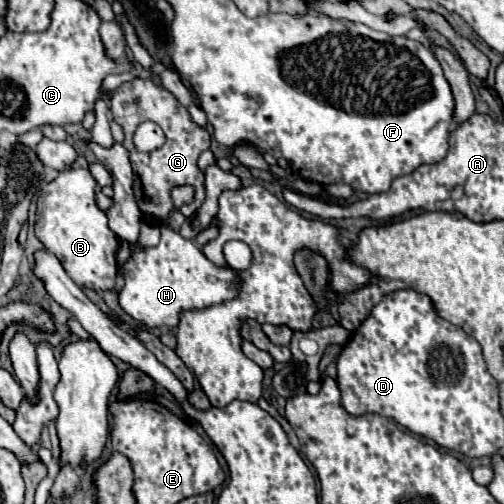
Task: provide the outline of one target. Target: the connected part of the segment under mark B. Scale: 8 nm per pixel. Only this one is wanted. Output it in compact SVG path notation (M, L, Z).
M70 168L60 172L56 180L44 184L40 190L34 230L36 238L48 252L54 252L76 284L92 290L112 290L118 280L116 250L120 240L108 228L106 214L96 206L94 186L96 180L88 170Z

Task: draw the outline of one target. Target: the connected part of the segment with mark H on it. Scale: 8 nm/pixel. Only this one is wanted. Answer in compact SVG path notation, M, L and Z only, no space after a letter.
M168 230L168 244L158 244L156 252L140 252L134 248L132 260L124 264L120 306L148 328L176 328L184 310L202 310L234 300L234 296L238 296L238 272L228 266L216 266L192 240L184 240L172 230Z

